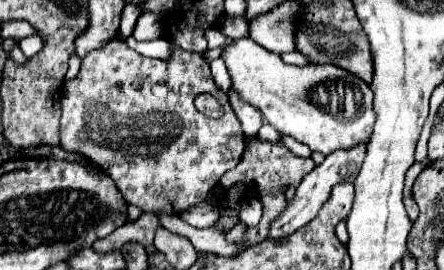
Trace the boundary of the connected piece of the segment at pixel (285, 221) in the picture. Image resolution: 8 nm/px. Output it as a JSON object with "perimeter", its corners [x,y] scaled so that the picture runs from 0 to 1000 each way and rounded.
{"perimeter":[[[822,537],[795,544],[791,559],[755,559],[755,567],[736,574],[732,596],[723,611],[714,611],[700,641],[691,641],[687,663],[673,678],[664,730],[655,744],[646,744],[646,767],[633,781],[633,796],[624,811],[615,811],[615,826],[606,833],[601,885],[628,893],[628,885],[651,878],[660,856],[678,848],[691,819],[700,819],[718,789],[718,774],[736,744],[736,722],[745,715],[745,693],[755,678],[795,678],[800,648],[809,641],[809,619],[818,604],[818,559],[822,559]]]}

